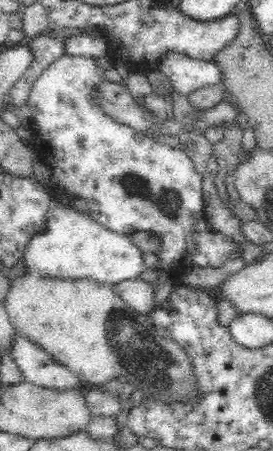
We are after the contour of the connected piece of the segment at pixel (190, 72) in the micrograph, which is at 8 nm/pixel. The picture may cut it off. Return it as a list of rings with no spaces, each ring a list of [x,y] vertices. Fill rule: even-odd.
[[[171,53],[159,59],[156,70],[170,79],[172,87],[181,95],[221,83],[222,72],[214,61],[195,60],[188,56]]]

